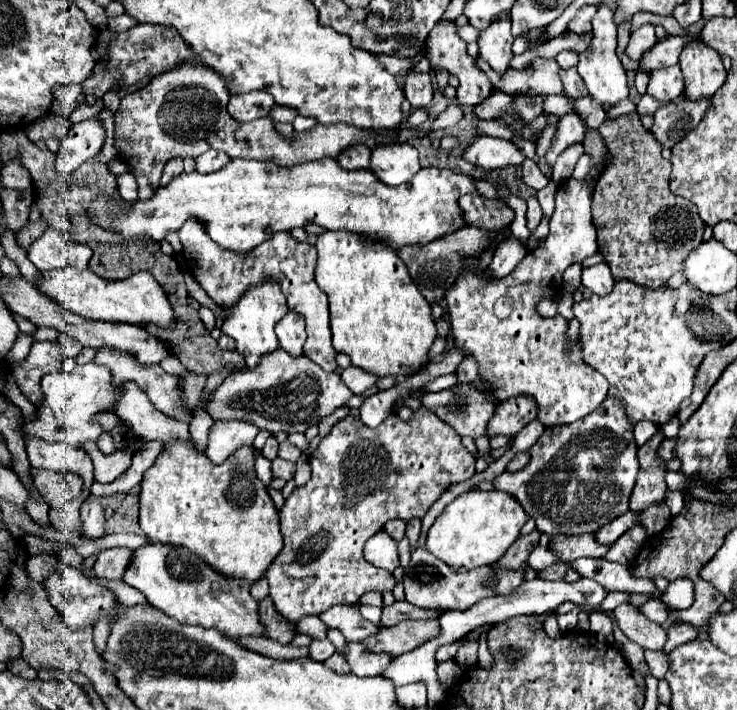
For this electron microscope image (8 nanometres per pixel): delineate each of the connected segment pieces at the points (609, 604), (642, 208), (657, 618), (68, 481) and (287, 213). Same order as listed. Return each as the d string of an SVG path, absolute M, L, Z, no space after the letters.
M608 592L600 604L600 610L604 610L604 612L612 612L616 606L620 606L620 604L626 602L626 600L628 600L628 593L626 592Z
M638 112L606 120L598 130L614 154L592 198L598 252L610 266L614 280L634 280L648 288L660 288L674 272L682 270L686 256L702 244L706 224L690 200L670 192L672 164L662 158L662 146L642 126Z
M648 600L646 604L644 604L644 614L650 618L650 620L654 620L654 622L658 622L658 624L664 624L664 620L668 620L668 616L666 616L666 608L662 608L662 600Z
M30 468L34 486L42 494L44 502L52 508L62 506L64 502L80 496L82 492L82 478L76 472L50 472L40 468Z
M336 158L308 160L294 166L280 166L274 160L230 160L214 174L182 172L166 186L160 186L148 202L110 206L110 200L100 196L100 200L90 202L88 214L102 228L116 230L130 240L148 236L160 242L166 232L176 232L190 216L198 216L206 224L210 238L234 252L248 252L280 230L306 224L376 234L398 250L406 244L426 244L464 226L458 198L468 192L476 192L472 178L454 168L420 168L406 184L388 186L370 170L340 168Z

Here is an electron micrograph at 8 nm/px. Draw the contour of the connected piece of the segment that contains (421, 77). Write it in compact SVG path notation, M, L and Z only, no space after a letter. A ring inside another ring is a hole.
M410 74L404 86L404 94L412 108L426 108L434 94L430 74Z

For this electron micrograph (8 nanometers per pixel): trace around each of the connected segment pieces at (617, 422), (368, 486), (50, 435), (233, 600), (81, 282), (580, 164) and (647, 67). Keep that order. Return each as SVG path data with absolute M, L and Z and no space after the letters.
M608 396L602 406L598 406L590 416L576 420L574 424L546 428L540 436L542 444L536 442L530 448L530 464L518 472L502 472L494 478L494 488L502 492L510 492L522 504L530 518L534 518L536 528L542 534L584 534L596 532L610 520L618 518L628 510L628 498L640 470L636 460L636 444L632 434L632 424L626 420L622 412L622 402Z
M420 406L418 410L414 410L414 414L412 414L412 418L410 418L408 422L400 420L398 414L392 412L392 414L390 414L380 426L376 426L376 428L364 426L360 418L346 416L346 418L342 418L340 422L336 422L326 436L322 436L322 440L320 440L316 452L310 456L310 466L312 466L312 476L310 476L310 480L308 480L304 486L294 488L294 492L286 498L286 502L284 502L284 506L282 506L282 510L280 510L280 530L282 530L282 536L284 536L284 548L282 548L282 552L278 554L278 558L274 560L274 564L272 564L272 566L268 568L268 572L266 572L266 580L268 580L268 584L270 584L270 598L272 598L272 602L274 602L274 608L276 608L276 612L278 612L282 618L286 618L286 622L292 624L292 628L296 628L296 622L298 622L302 616L318 616L318 614L326 612L328 608L332 608L332 606L336 606L336 604L352 604L352 602L356 602L364 592L370 592L370 590L384 592L384 590L392 590L392 588L394 588L394 584L396 584L394 576L392 576L390 572L386 572L386 570L382 570L382 568L376 568L376 566L372 566L370 562L366 562L366 558L364 558L364 554L362 554L362 548L364 548L366 540L368 540L370 536L374 536L378 530L382 530L382 526L384 526L388 520L392 520L392 518L402 518L402 520L408 522L408 520L412 520L412 518L424 518L424 514L430 510L430 506L440 498L440 494L442 494L448 486L472 478L476 458L464 448L464 444L462 444L460 440L462 440L462 436L458 436L448 424L444 424L434 412L430 412L430 410L424 408L424 406Z
M96 362L76 366L68 374L62 370L46 374L42 378L42 392L44 402L38 408L38 416L34 422L26 424L28 436L38 436L48 442L68 442L76 448L80 448L80 440L96 440L102 428L92 422L92 416L102 410L116 410L116 402L120 398L120 388L112 386L110 368Z
M144 544L136 548L128 568L124 570L124 582L140 590L154 608L182 624L216 628L230 638L262 634L258 602L250 596L250 586L246 586L242 580L228 580L220 576L182 546Z
M62 268L62 270L50 270L42 272L40 280L40 292L56 300L64 310L80 314L88 320L102 320L102 322L126 322L136 326L158 326L158 328L172 328L176 324L174 310L168 302L166 292L162 286L150 276L150 272L138 272L126 280L102 280L90 268L78 270L78 268Z
M584 153L578 160L572 178L576 180L581 180L585 178L590 170L593 168L593 161L589 155Z
M670 36L670 38L666 38L664 42L654 44L650 50L646 50L646 52L642 54L638 70L650 74L652 70L678 64L678 56L680 56L682 46L684 46L686 42L690 42L690 40L694 40L694 38L696 38L696 36Z

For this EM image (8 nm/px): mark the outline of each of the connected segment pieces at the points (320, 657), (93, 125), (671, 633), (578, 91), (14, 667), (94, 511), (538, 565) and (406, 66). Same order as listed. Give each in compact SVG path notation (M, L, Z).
M324 638L324 640L312 640L312 644L310 644L310 658L316 660L316 662L324 662L334 652L336 652L336 648L332 646L332 642L328 638Z
M98 116L78 122L70 128L66 138L62 140L60 152L58 152L58 172L70 174L76 170L82 162L96 156L106 140L106 130Z
M674 624L674 626L670 626L670 630L668 630L668 642L666 642L664 650L666 650L666 652L672 652L674 648L678 648L678 646L682 646L682 644L692 642L692 640L696 638L696 634L698 634L696 628L690 626L690 624Z
M568 68L568 70L560 70L560 80L564 84L564 92L570 98L582 98L588 96L588 90L584 86L584 80L580 78L580 74L576 72L576 68Z
M12 660L8 662L8 670L20 678L26 678L26 680L34 680L36 678L36 670L30 668L24 660Z
M84 500L82 508L80 508L80 518L84 524L84 532L82 536L86 538L100 538L104 536L104 508L100 504L96 504L96 500Z
M536 546L534 548L534 552L530 554L530 558L528 558L528 564L530 564L530 568L534 568L534 570L544 570L544 568L548 568L554 564L556 560L554 560L554 554L548 550L548 548L540 548L540 546Z
M376 54L376 60L390 72L390 74L400 74L400 72L406 72L412 68L410 62L402 60L402 58L396 58L396 56L386 56L386 54Z

